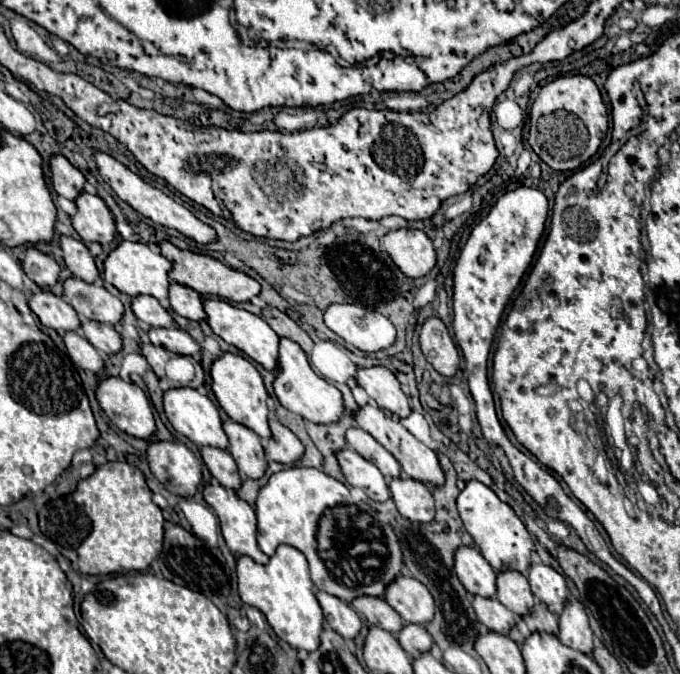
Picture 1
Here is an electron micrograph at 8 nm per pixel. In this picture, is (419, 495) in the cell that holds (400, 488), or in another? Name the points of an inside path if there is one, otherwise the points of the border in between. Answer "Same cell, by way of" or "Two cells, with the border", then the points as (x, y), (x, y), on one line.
Same cell, by way of (410, 490)

